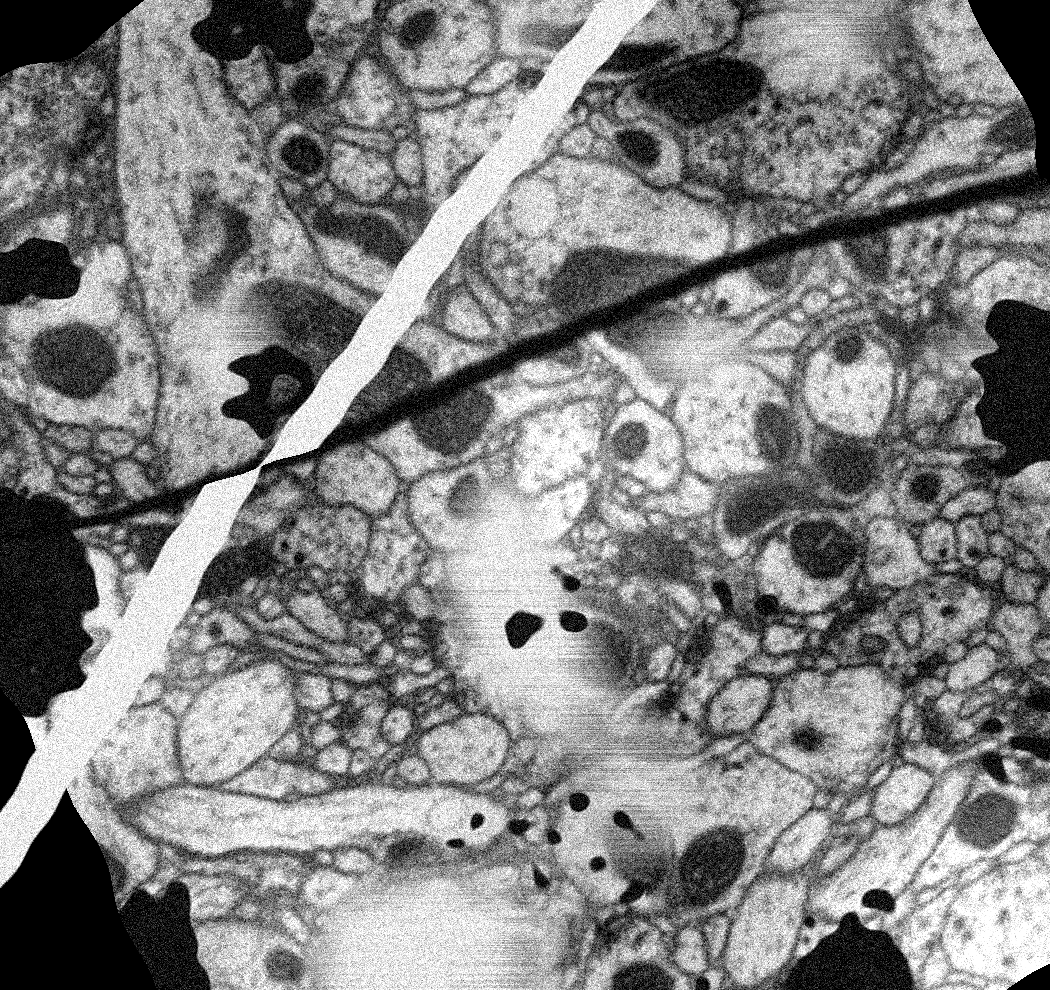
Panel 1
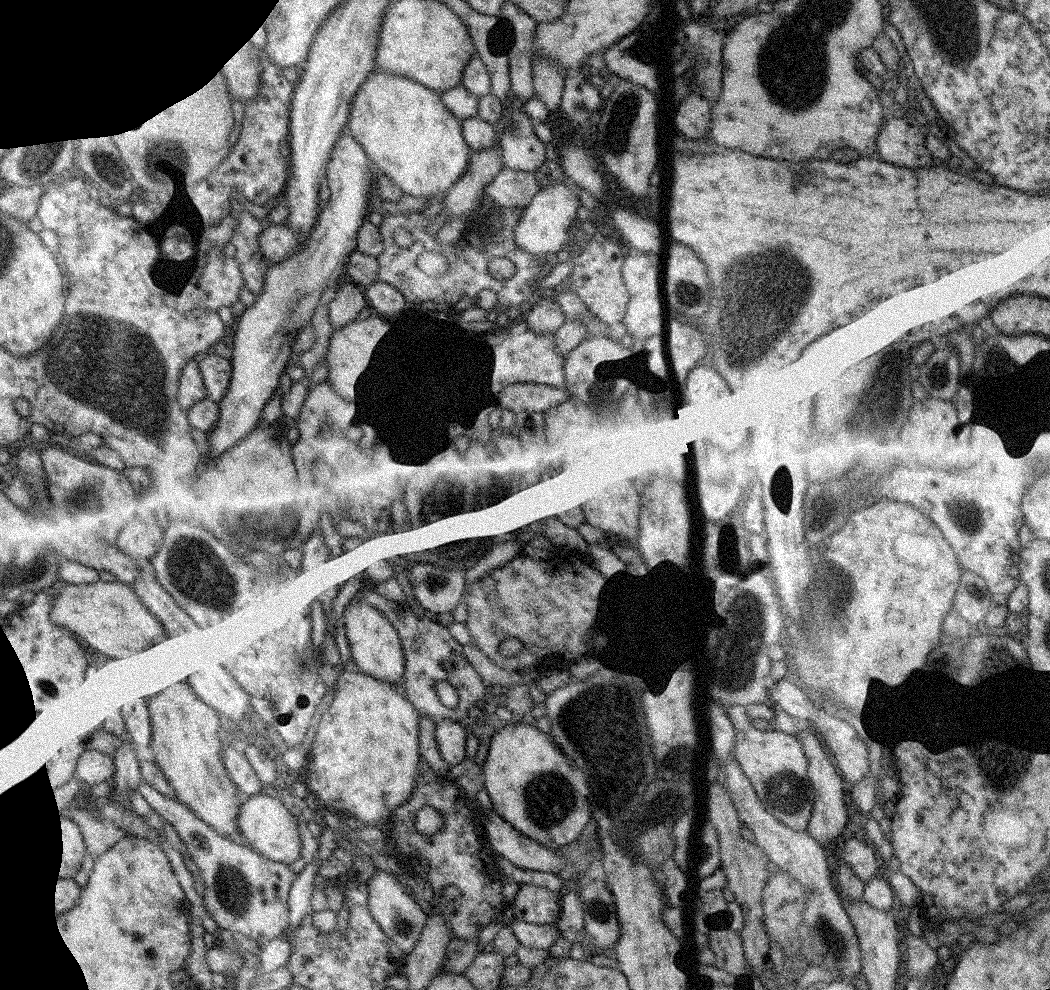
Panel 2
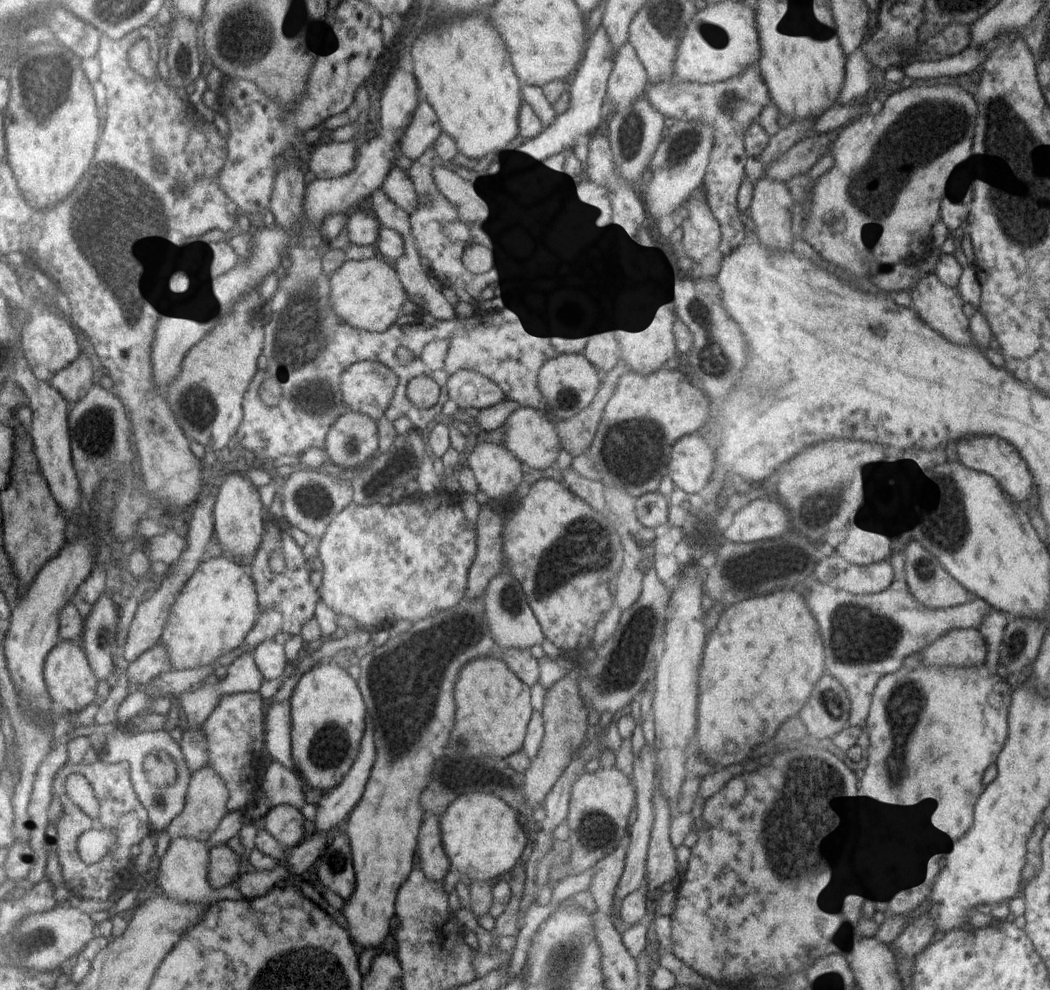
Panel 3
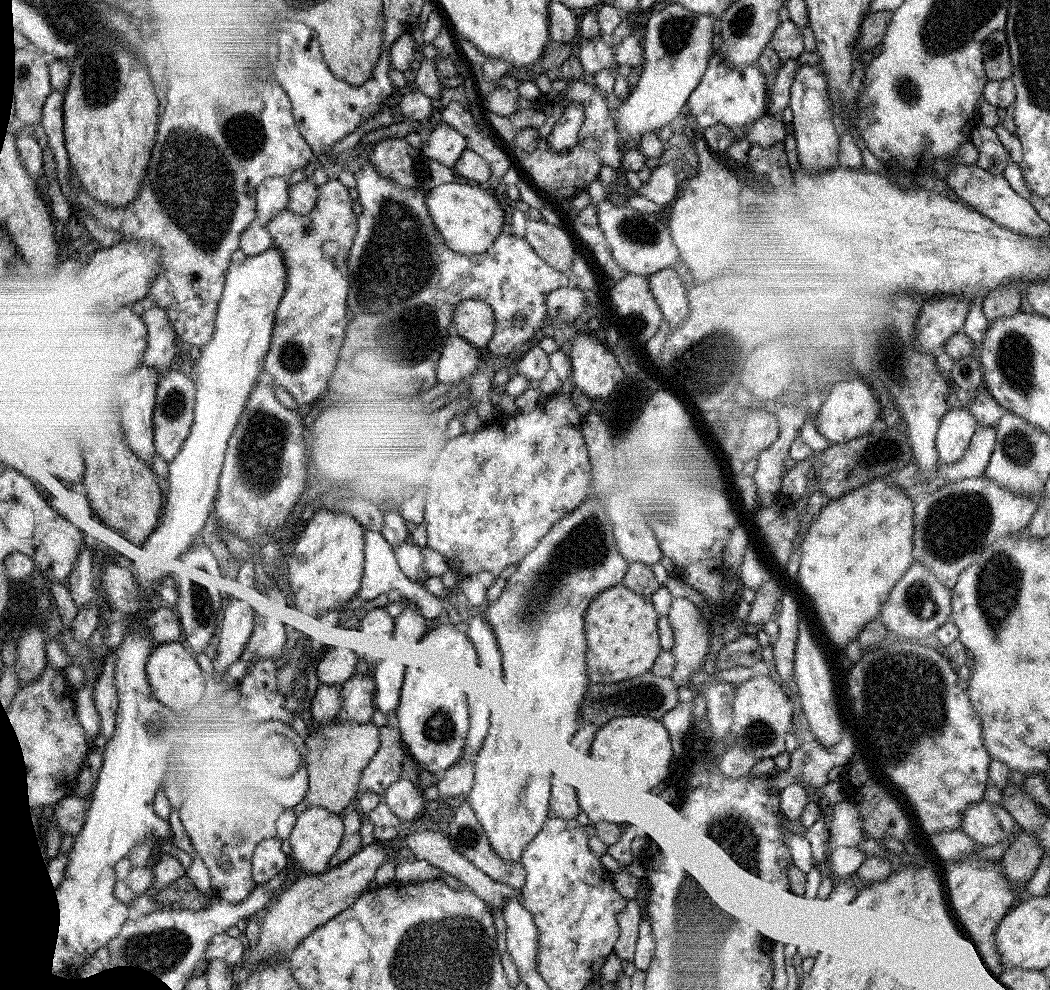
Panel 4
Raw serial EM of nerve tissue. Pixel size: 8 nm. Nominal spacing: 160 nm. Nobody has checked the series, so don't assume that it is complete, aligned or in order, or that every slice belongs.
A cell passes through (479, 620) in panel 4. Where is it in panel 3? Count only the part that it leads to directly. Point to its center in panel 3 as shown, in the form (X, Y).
(334, 808)

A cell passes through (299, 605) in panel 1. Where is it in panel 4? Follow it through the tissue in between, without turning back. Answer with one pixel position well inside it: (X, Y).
(678, 44)

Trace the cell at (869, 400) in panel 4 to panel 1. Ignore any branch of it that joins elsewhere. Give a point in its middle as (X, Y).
(464, 314)

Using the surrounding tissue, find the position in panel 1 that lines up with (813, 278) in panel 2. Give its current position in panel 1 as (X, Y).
(272, 296)

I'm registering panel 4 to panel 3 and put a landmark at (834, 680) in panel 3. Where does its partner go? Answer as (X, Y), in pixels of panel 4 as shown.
(922, 580)

